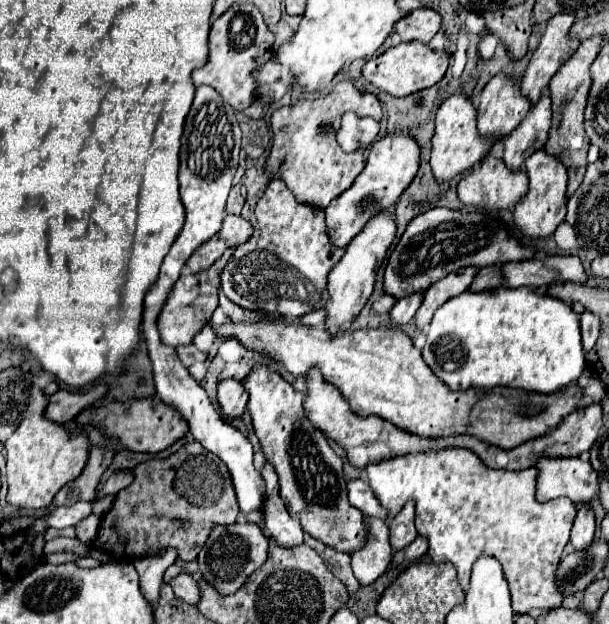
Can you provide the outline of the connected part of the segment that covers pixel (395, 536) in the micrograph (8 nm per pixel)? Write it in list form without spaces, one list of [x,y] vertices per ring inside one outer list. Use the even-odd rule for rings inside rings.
[[[408,500],[404,508],[390,522],[390,546],[394,550],[400,550],[408,542],[412,542],[416,536],[418,532],[414,526],[414,502]]]

